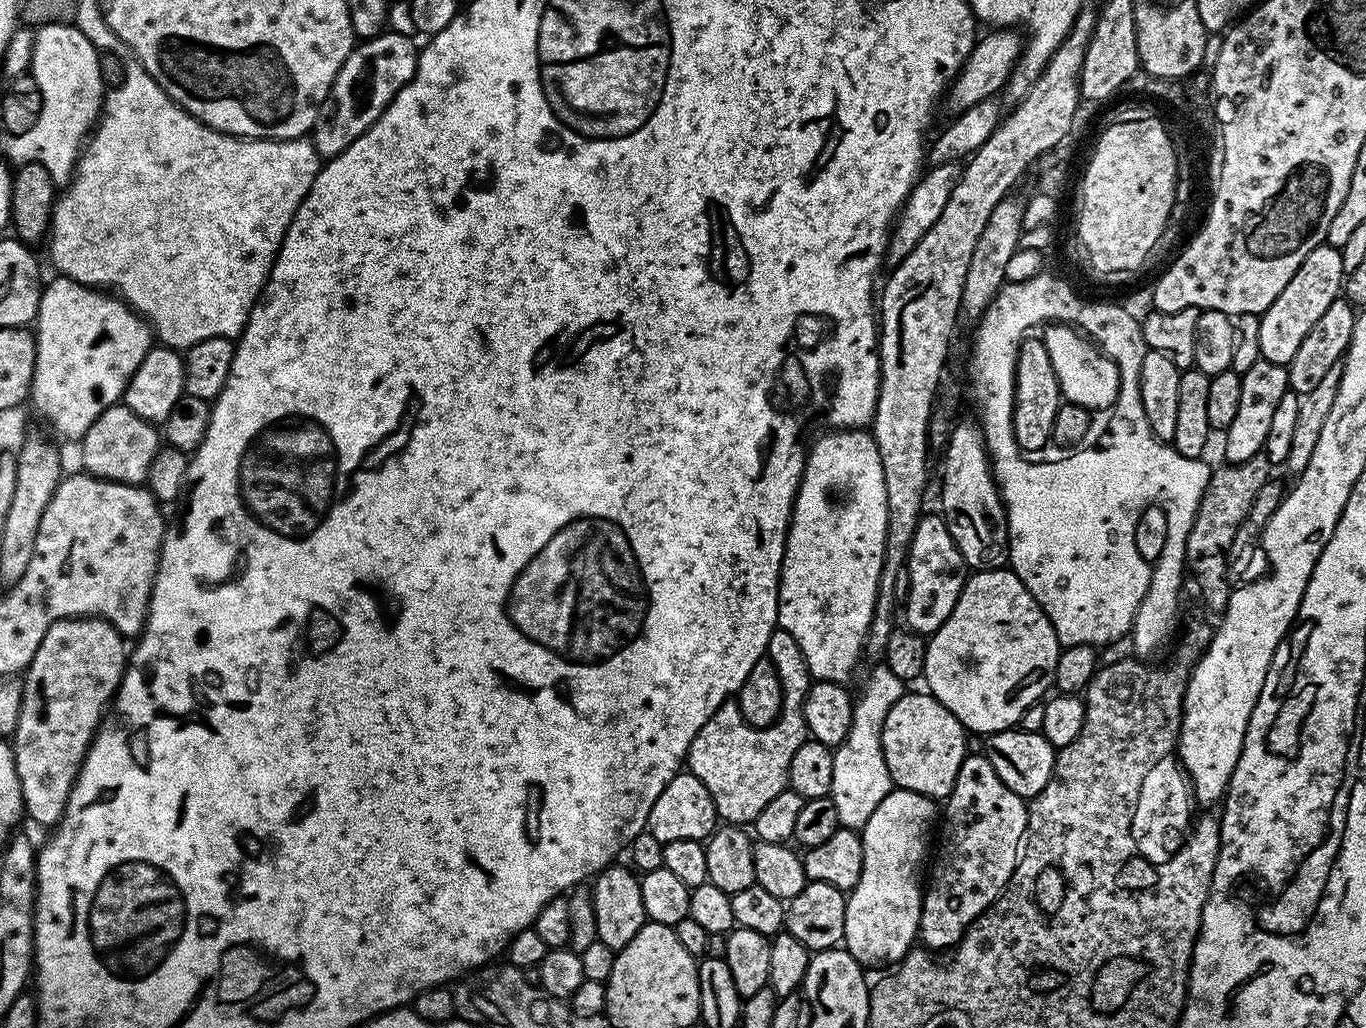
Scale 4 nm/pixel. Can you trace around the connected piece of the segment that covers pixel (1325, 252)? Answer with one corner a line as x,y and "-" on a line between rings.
1325,242
1310,250
1310,254
1306,254
1306,262
1298,266
1298,274
1286,282
1286,290
1282,290
1282,294
1278,294
1278,298
1274,298
1271,306
1260,316
1258,346
1261,357
1287,366
1298,351
1298,346
1302,346
1302,338
1310,334
1310,326
1314,326
1314,322
1322,318
1326,306
1341,295
1345,279
1342,254
1338,248
1331,248

